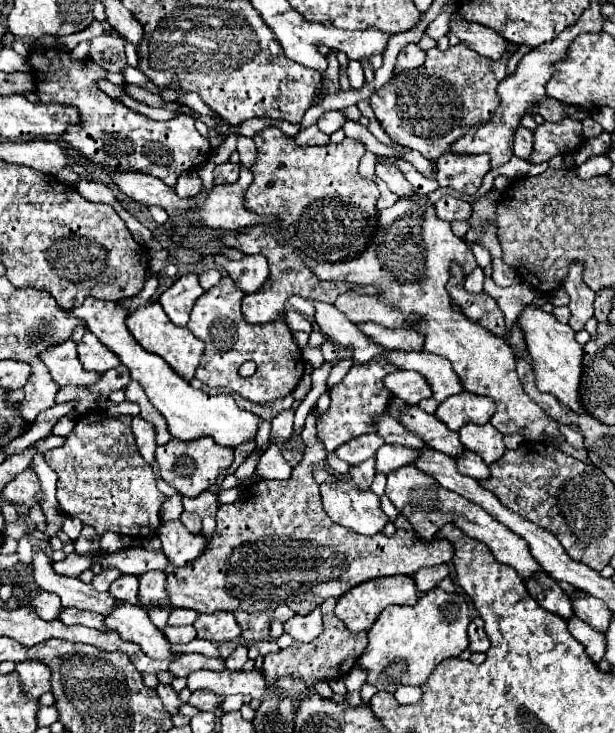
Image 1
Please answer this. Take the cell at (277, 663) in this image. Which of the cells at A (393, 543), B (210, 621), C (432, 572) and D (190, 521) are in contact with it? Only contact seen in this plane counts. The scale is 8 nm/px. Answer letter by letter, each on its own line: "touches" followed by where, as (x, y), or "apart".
A: touches (327, 598)
B: apart
C: apart
D: apart

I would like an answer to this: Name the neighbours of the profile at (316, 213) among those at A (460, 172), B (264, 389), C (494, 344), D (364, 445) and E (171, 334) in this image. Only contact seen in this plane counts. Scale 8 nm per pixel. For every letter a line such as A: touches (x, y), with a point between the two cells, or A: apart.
A: apart
B: touches (254, 323)
C: touches (329, 262)
D: apart
E: apart

